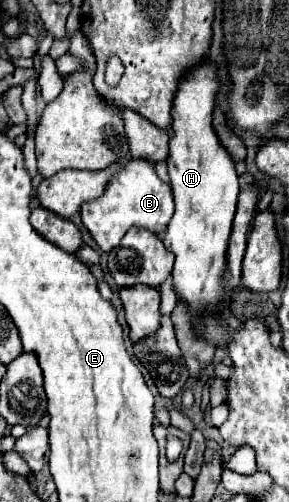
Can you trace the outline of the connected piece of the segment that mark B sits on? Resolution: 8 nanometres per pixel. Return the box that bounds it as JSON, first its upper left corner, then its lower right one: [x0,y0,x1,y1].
[81,158,173,252]

